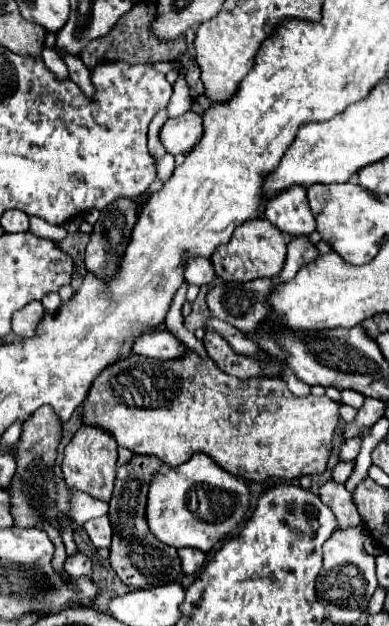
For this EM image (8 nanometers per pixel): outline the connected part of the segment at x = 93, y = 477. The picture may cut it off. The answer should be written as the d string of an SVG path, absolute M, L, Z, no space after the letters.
M96 425L80 427L74 433L72 441L64 449L62 473L64 473L66 485L92 495L94 499L110 501L112 487L114 487L114 477L116 477L116 461L118 461L116 449L118 449L116 439L112 435L108 435L108 431L102 431Z

